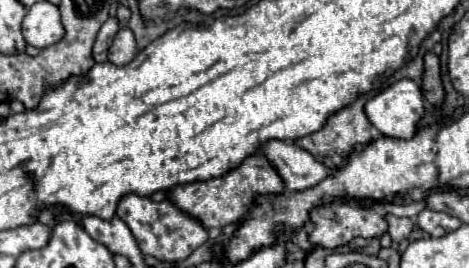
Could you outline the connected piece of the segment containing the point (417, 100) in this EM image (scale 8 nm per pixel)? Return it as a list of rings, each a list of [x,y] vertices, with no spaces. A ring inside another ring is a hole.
[[[400,80],[366,104],[368,120],[392,138],[412,138],[424,116],[422,90],[414,80]]]

